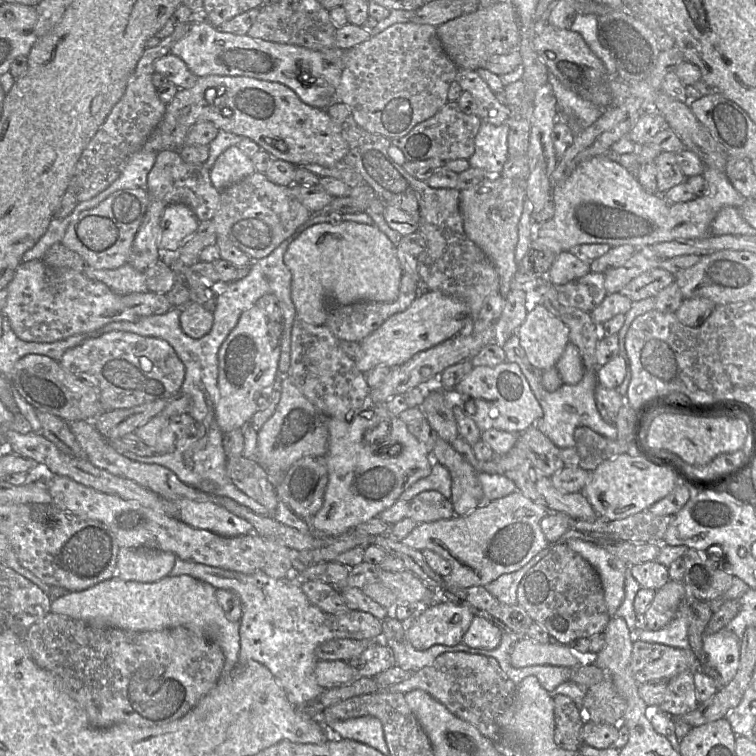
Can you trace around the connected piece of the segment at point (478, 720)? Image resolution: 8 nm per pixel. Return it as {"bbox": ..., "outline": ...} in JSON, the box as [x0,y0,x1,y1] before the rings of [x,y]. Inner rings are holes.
{"bbox":[380,652,517,743],"outline":[[[447,652],[439,655],[432,664],[412,672],[406,680],[380,690],[405,694],[415,689],[429,693],[455,716],[475,726],[493,743],[498,743],[501,740],[498,719],[513,703],[517,686],[492,657]]]}

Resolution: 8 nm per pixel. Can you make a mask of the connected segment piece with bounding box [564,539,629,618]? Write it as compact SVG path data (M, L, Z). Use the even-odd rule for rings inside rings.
M570 539L564 544L581 555L597 571L608 614L614 617L624 600L625 574L629 566L598 544L579 539Z

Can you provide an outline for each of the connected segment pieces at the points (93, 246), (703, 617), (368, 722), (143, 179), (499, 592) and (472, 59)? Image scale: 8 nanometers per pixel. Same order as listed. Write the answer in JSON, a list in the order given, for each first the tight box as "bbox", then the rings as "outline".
[{"bbox":[75,216,119,251],"outline":[[[85,216],[75,227],[80,242],[92,251],[109,248],[118,238],[119,230],[108,218],[102,216]]]},{"bbox":[635,598,742,689],"outline":[[[692,598],[690,602],[683,602],[675,618],[663,629],[649,630],[647,628],[635,630],[635,639],[646,643],[663,644],[682,649],[691,649],[698,659],[698,670],[704,671],[715,679],[718,689],[724,688],[735,677],[739,667],[740,648],[742,639],[727,628],[715,633],[707,632],[707,625],[712,617],[711,606],[708,602]]]},{"bbox":[313,714,388,755],"outline":[[[322,714],[313,717],[319,721],[332,735],[341,739],[354,740],[366,744],[382,754],[388,755],[383,726],[381,721],[373,716],[361,716],[343,721],[326,723]]]},{"bbox":[107,150,157,195],"outline":[[[140,150],[130,156],[119,178],[107,188],[107,195],[122,189],[146,188],[156,154],[157,152]]]},{"bbox":[485,548,548,605],"outline":[[[548,548],[537,554],[528,564],[526,564],[520,570],[501,575],[496,580],[485,586],[485,589],[500,602],[507,605],[517,605],[517,590],[521,580],[525,576],[525,574],[547,553]]]},{"bbox":[436,1,520,70],"outline":[[[500,1],[488,7],[445,22],[436,27],[442,47],[459,70],[483,68],[494,55],[507,54],[518,49],[520,24],[516,7],[510,1]]]}]

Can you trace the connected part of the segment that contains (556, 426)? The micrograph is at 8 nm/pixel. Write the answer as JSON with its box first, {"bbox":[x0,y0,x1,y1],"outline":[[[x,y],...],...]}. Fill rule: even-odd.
{"bbox":[502,335,617,449],"outline":[[[512,335],[502,346],[507,362],[518,364],[522,373],[526,377],[530,388],[539,402],[543,415],[533,426],[542,432],[559,449],[573,447],[574,431],[577,427],[588,427],[594,432],[615,440],[617,439],[617,429],[615,424],[606,423],[597,410],[595,400],[595,389],[598,385],[596,373],[593,370],[586,370],[583,378],[574,385],[563,384],[555,391],[548,391],[542,385],[542,370],[532,366],[527,359],[524,349],[519,343],[518,336]]]}

